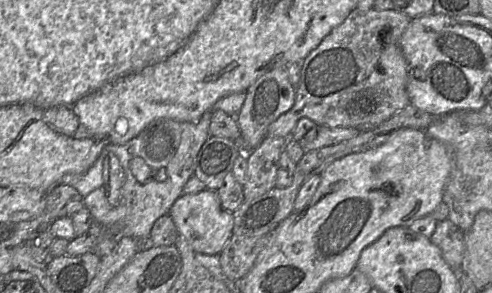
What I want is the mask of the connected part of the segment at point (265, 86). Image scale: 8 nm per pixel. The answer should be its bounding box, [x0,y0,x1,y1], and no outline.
[236,67,296,150]

